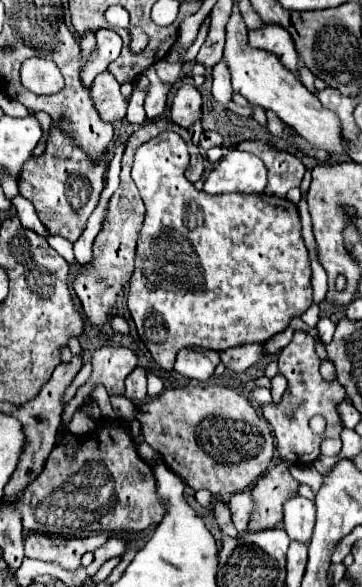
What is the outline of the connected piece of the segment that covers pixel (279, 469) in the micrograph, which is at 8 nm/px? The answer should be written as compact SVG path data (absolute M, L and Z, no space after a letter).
M280 461L270 467L254 485L252 495L256 499L256 511L248 523L248 531L264 531L278 527L284 519L284 503L298 493L298 481L290 475L288 463Z

